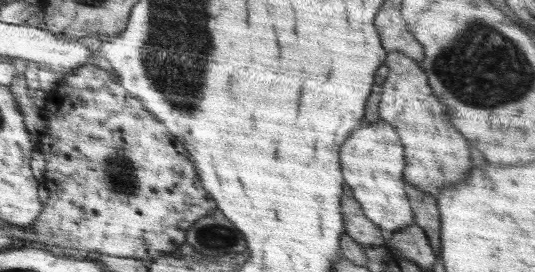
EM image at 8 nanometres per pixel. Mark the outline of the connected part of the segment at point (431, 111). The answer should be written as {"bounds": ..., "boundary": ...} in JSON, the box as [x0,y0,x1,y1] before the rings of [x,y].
{"bounds":[379,52,471,197],"boundary":[[[391,52],[387,54],[385,65],[388,67],[388,77],[383,84],[384,90],[379,93],[379,117],[395,126],[405,147],[405,181],[437,197],[443,187],[461,181],[463,171],[467,177],[467,171],[471,169],[467,141],[455,127],[451,127],[445,105],[435,97],[427,74],[418,62],[405,54]]]}

